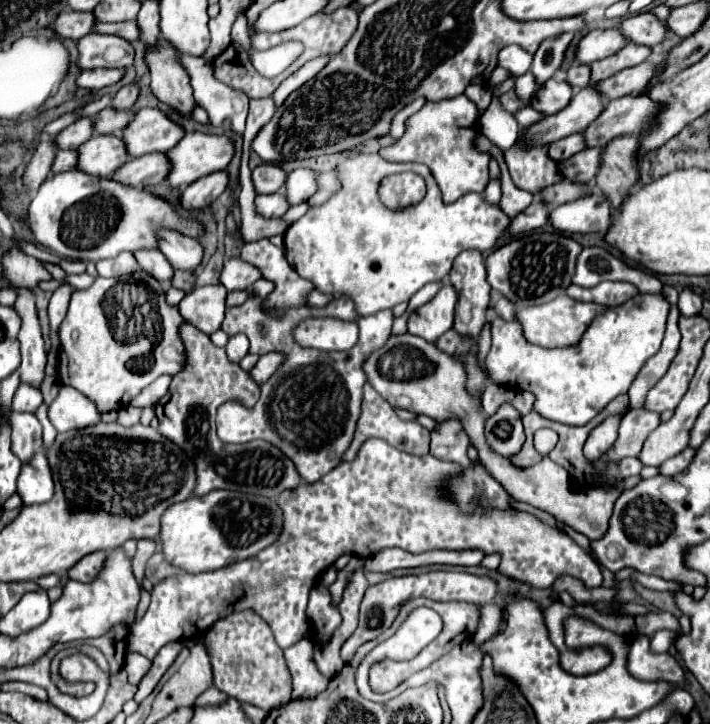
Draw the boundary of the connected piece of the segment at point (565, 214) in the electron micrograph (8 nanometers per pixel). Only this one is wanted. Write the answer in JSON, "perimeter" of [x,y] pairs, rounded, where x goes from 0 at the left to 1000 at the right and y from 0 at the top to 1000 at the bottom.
{"perimeter":[[[848,267],[786,283],[772,297],[775,311],[794,322],[851,322],[859,314],[859,289]]]}

